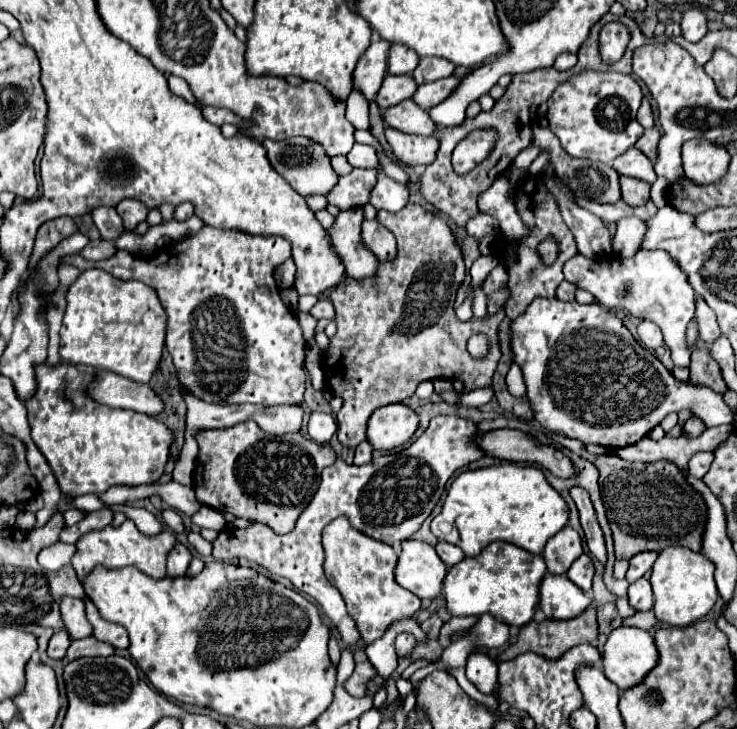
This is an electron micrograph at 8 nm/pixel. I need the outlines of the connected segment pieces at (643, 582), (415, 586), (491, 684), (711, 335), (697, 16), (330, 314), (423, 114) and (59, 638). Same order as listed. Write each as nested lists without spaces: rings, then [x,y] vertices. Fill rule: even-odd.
[[[641,578],[629,586],[629,604],[637,610],[653,608],[653,590],[647,578]]]
[[[407,540],[395,570],[397,584],[421,600],[435,600],[441,594],[447,566],[427,542]]]
[[[473,652],[465,664],[465,676],[471,684],[477,686],[481,694],[495,696],[497,694],[497,662],[487,654]]]
[[[697,300],[697,318],[699,318],[699,336],[705,342],[705,346],[713,344],[713,340],[717,340],[717,336],[721,334],[719,324],[713,316],[713,310],[703,302]]]
[[[689,6],[681,14],[681,36],[687,42],[699,42],[707,32],[707,14],[699,6]]]
[[[321,298],[313,308],[311,308],[311,316],[315,316],[317,320],[319,318],[327,318],[327,320],[333,320],[335,318],[335,308],[331,304],[331,300],[327,298]]]
[[[405,100],[393,108],[387,108],[381,112],[383,122],[391,128],[397,128],[401,132],[409,134],[421,134],[421,136],[433,136],[437,130],[437,124],[431,120],[429,112],[417,106],[413,100]]]
[[[65,630],[55,632],[55,634],[51,636],[51,640],[49,640],[49,648],[47,648],[49,658],[53,658],[53,660],[61,660],[61,658],[65,658],[65,652],[67,652],[69,644],[71,644],[71,638],[69,638],[69,634],[67,634]]]

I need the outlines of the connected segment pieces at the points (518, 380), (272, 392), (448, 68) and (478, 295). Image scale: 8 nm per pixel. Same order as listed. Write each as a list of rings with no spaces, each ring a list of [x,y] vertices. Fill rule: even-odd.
[[[513,362],[505,378],[508,390],[515,397],[522,397],[526,393],[521,369]]]
[[[203,226],[195,236],[191,238],[183,238],[179,242],[171,242],[169,246],[161,248],[153,258],[139,258],[139,256],[133,256],[125,250],[119,250],[115,252],[111,258],[107,260],[101,260],[99,262],[89,262],[81,257],[79,254],[72,254],[64,256],[61,261],[64,264],[72,264],[77,266],[81,271],[90,268],[100,268],[113,274],[115,278],[121,278],[121,280],[139,280],[139,282],[145,282],[147,286],[155,288],[159,300],[161,300],[161,306],[165,308],[165,314],[167,314],[167,336],[165,336],[165,342],[167,342],[167,348],[173,356],[173,364],[177,368],[177,374],[179,374],[179,380],[201,400],[205,402],[213,402],[213,404],[241,404],[241,402],[249,402],[249,404],[261,404],[261,406],[279,406],[279,404],[287,404],[287,406],[293,406],[293,404],[301,404],[303,400],[303,392],[305,392],[305,372],[303,372],[303,360],[305,360],[305,338],[301,334],[301,326],[297,324],[293,312],[283,304],[281,296],[279,296],[279,288],[277,288],[277,282],[273,278],[273,272],[279,264],[283,264],[287,258],[291,256],[291,242],[287,238],[281,238],[281,236],[253,236],[253,234],[247,234],[247,232],[241,232],[241,230],[219,230],[219,228],[209,228],[209,226]]]
[[[423,58],[419,68],[413,70],[413,78],[417,80],[417,84],[425,84],[425,82],[433,82],[433,80],[441,80],[451,76],[455,70],[453,64],[449,64],[449,60],[441,60],[441,58]]]
[[[481,284],[474,291],[472,310],[473,310],[472,319],[483,318],[487,313],[487,297],[482,291]]]

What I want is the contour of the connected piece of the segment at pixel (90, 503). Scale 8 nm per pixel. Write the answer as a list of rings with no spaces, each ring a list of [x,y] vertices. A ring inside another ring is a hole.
[[[85,494],[85,496],[77,496],[77,498],[73,498],[73,500],[71,500],[71,506],[73,506],[73,508],[79,508],[79,510],[95,512],[95,510],[103,508],[105,504],[101,504],[101,500],[97,500],[97,496],[89,496],[89,494]]]

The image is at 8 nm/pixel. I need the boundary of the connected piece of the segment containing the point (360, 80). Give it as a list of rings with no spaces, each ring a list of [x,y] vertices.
[[[387,40],[373,42],[369,46],[369,50],[361,56],[361,60],[355,68],[355,74],[353,74],[355,88],[359,88],[369,100],[379,92],[381,82],[387,76],[389,48],[391,48],[391,42],[387,42]]]

